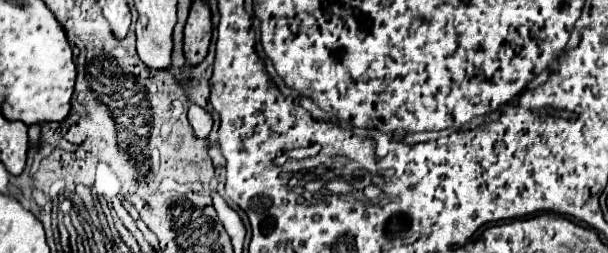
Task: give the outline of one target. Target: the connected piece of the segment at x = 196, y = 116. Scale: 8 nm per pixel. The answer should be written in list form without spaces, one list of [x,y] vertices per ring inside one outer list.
[[[190,105],[188,109],[188,121],[194,129],[194,137],[196,139],[206,139],[210,129],[212,129],[212,117],[198,105]]]

